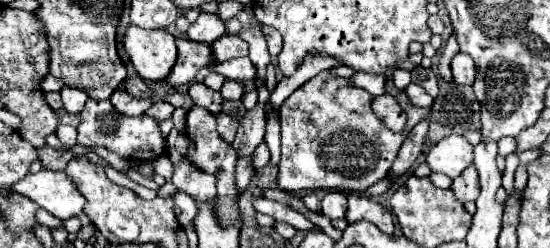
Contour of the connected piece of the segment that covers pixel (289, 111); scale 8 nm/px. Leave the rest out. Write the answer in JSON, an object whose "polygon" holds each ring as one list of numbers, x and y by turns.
{"polygon":[[328,71,318,73,308,83,298,87,280,107,282,121,282,161,278,173,278,185,282,191,306,191,306,189,328,189,328,187,344,187,362,191,380,179,386,177,392,161,396,159,406,135,394,133,376,119,372,111,372,95,366,89,354,87,350,79,332,77,328,79]]}

